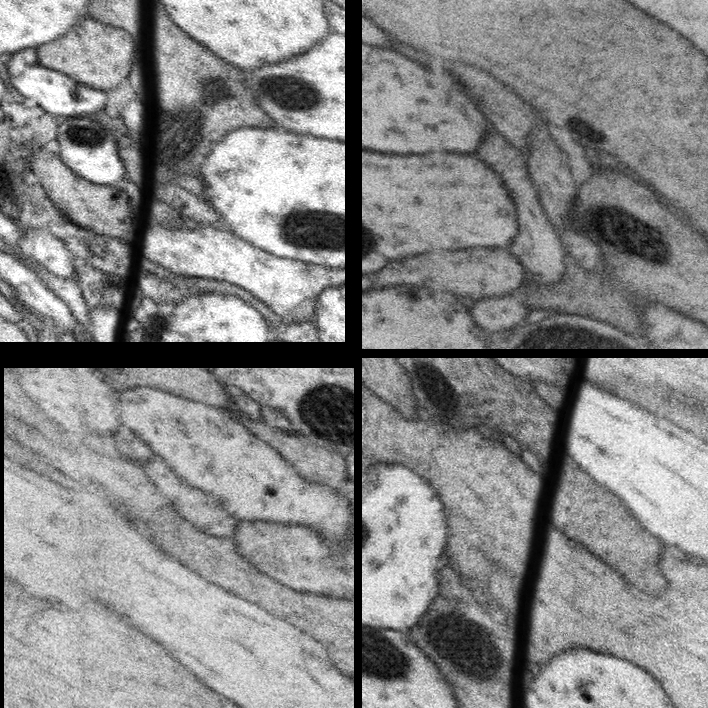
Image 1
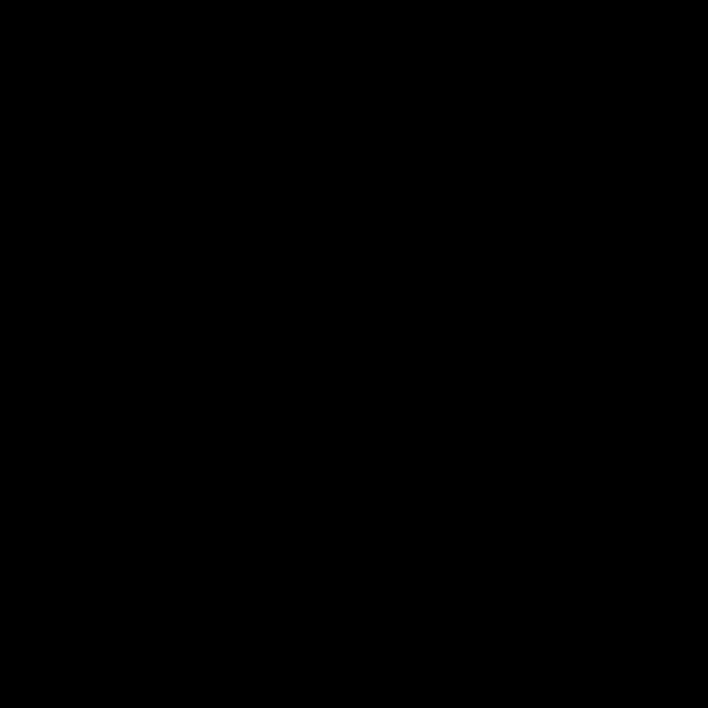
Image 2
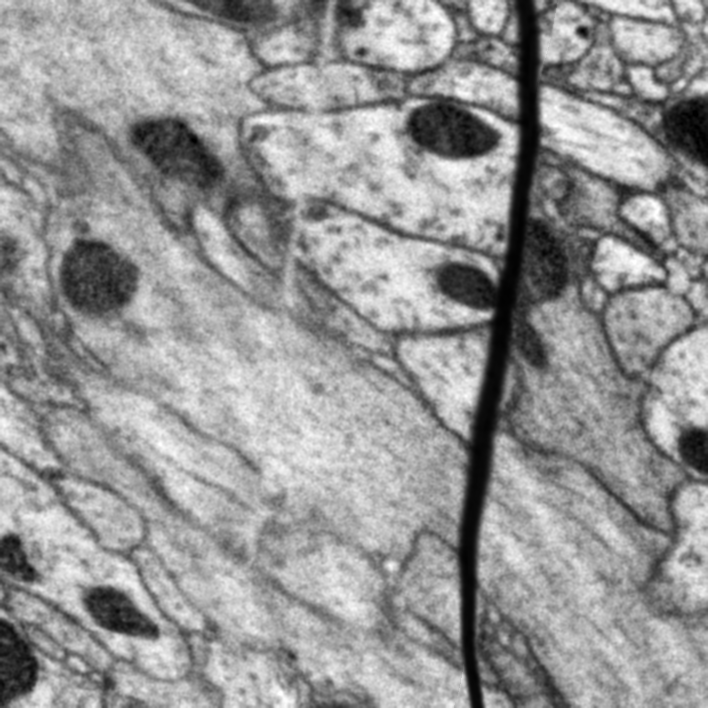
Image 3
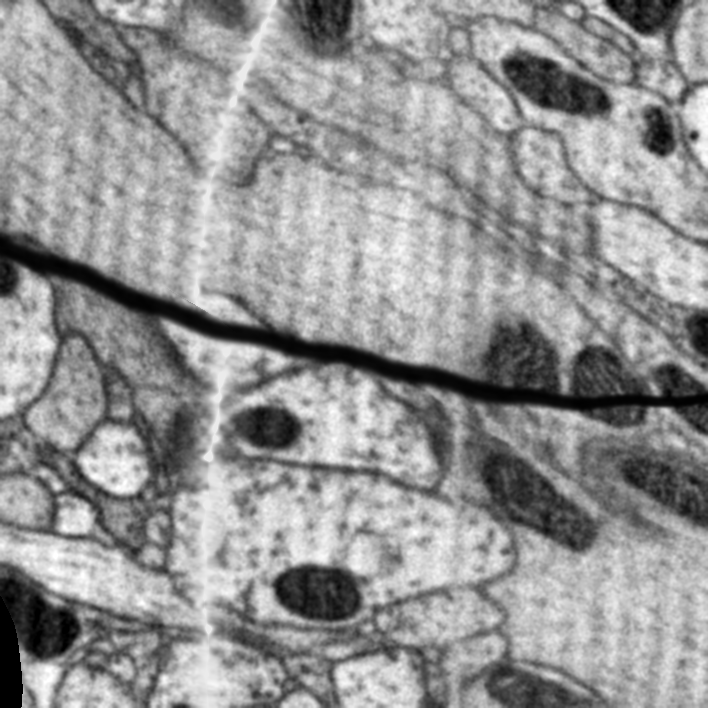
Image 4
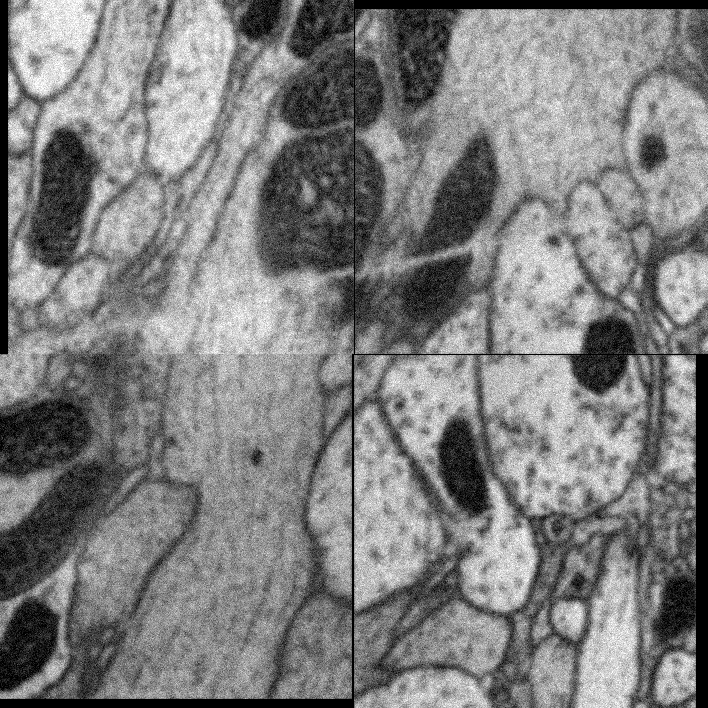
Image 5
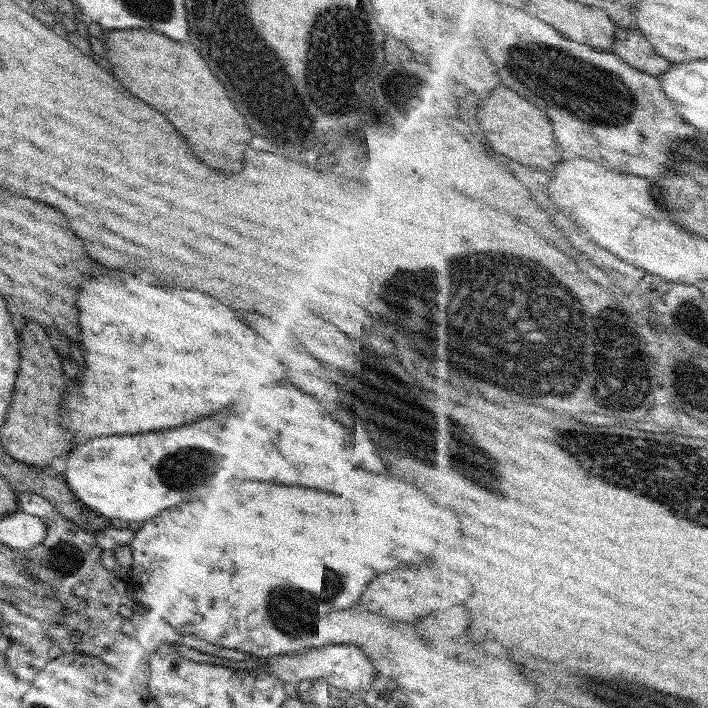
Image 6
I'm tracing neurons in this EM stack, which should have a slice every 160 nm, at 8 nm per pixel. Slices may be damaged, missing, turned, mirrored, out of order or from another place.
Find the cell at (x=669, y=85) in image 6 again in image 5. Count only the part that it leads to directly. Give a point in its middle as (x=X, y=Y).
(x=55, y=8)

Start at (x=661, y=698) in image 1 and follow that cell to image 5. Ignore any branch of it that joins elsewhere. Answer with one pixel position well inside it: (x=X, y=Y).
(x=369, y=530)

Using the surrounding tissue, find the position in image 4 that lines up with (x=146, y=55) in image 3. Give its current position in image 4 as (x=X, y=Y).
(x=621, y=628)

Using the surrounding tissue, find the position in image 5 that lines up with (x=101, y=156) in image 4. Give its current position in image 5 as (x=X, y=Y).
(x=195, y=623)

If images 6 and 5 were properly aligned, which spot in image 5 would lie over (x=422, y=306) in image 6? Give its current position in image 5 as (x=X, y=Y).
(x=320, y=298)

